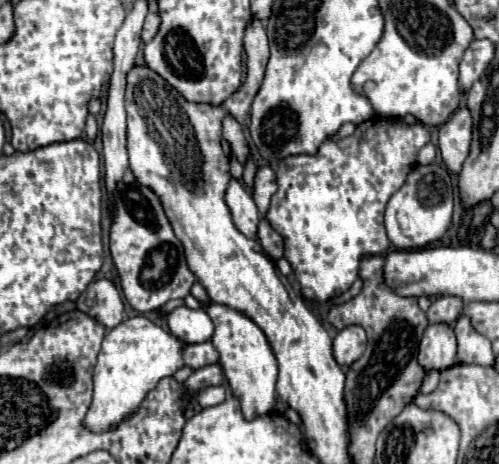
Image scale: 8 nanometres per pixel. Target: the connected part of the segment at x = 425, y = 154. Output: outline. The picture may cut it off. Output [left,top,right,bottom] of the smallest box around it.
[418,144,436,164]

